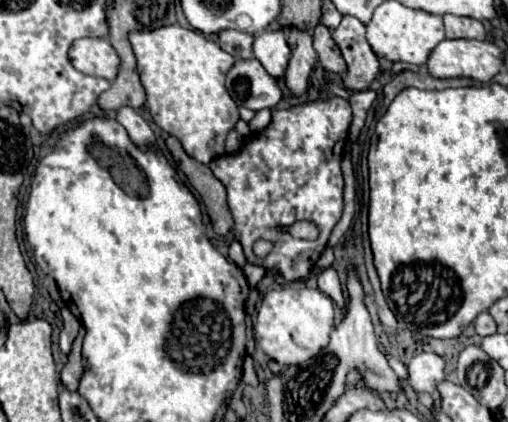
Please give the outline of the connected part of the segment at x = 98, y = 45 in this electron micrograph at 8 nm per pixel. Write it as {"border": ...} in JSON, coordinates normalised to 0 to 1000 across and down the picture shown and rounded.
{"border":[[[157,90],[138,109],[134,133],[150,166],[217,194],[228,185],[236,156],[236,137],[209,90]]]}

